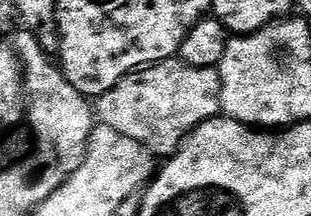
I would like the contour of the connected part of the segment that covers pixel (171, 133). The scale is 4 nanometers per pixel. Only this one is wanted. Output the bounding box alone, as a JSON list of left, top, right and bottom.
[96,57,220,157]

